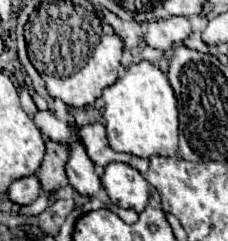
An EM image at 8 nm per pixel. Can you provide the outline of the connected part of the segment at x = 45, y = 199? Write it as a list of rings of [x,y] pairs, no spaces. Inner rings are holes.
[[[41,192],[41,196],[33,202],[33,204],[27,204],[27,206],[23,206],[21,208],[21,212],[19,214],[31,214],[31,216],[37,216],[37,214],[41,214],[49,204],[53,202],[53,198],[51,198],[51,194],[45,194],[45,192]]]

